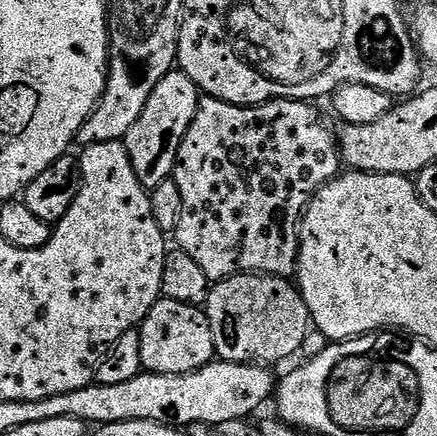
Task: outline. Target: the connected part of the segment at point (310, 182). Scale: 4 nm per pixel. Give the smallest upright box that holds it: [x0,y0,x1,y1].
[172,97,342,283]

